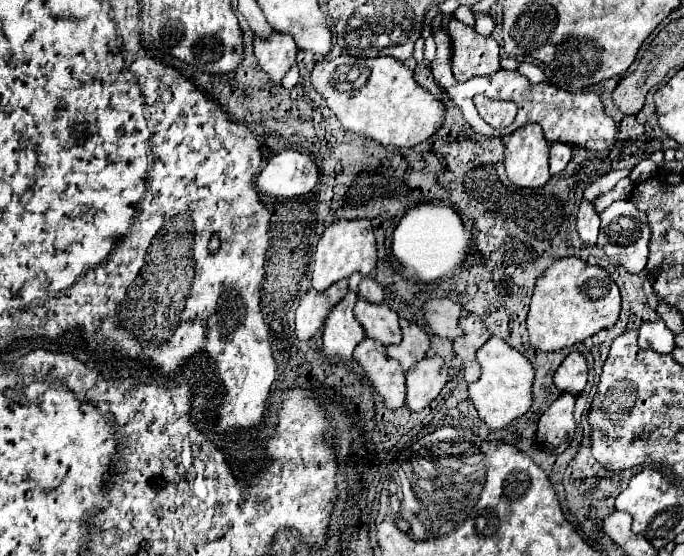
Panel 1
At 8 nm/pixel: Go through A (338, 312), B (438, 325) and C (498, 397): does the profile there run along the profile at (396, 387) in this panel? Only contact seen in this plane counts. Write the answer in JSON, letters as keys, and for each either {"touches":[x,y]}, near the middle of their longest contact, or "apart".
{"A":{"touches":[356,346]},"B":"apart","C":"apart"}

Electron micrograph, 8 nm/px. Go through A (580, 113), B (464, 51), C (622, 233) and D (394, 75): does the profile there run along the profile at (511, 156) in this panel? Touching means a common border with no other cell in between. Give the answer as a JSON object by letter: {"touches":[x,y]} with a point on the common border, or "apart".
{"A":{"touches":[526,125]},"B":"apart","C":"apart","D":"apart"}

